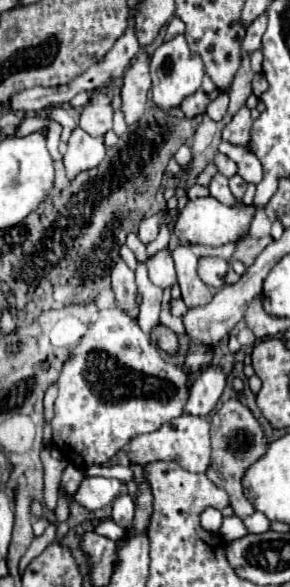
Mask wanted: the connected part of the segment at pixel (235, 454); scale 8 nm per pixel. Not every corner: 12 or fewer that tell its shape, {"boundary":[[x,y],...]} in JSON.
{"boundary":[[237,397],[211,419],[207,477],[241,519],[255,511],[243,475],[267,453],[259,421]]}

